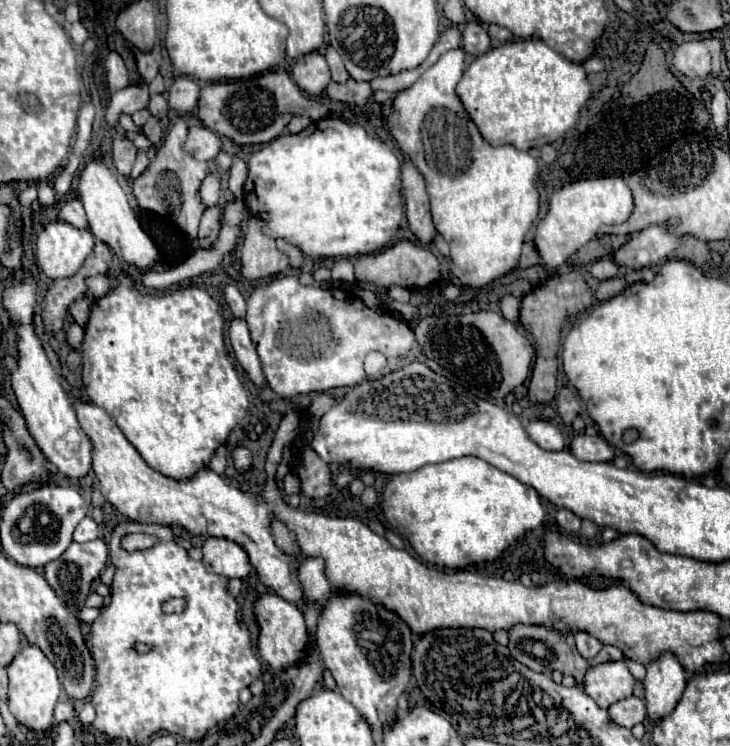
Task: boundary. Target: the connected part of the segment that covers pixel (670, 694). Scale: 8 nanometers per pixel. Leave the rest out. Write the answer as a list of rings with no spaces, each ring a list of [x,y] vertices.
[[[662,652],[656,660],[646,664],[644,700],[648,718],[652,722],[668,716],[678,704],[686,688],[686,674],[672,652]]]

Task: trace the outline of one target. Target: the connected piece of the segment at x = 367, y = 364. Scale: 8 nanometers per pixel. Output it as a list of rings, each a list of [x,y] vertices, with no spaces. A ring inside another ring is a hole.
[[[373,352],[369,354],[364,361],[364,370],[367,376],[373,379],[380,379],[385,376],[389,371],[388,363],[383,354],[380,352]]]

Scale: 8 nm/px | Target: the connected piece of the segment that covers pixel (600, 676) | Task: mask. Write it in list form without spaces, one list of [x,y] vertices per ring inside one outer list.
[[[624,660],[604,662],[594,666],[584,676],[584,692],[596,700],[596,704],[608,710],[618,700],[632,696],[634,676],[628,672]]]

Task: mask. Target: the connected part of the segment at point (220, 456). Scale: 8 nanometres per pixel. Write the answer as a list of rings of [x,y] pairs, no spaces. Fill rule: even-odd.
[[[221,446],[216,450],[214,458],[210,461],[209,467],[217,474],[222,475],[227,464],[227,449],[225,446]]]

